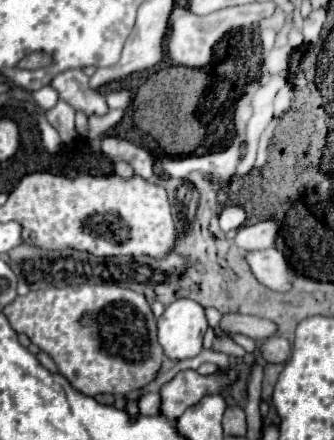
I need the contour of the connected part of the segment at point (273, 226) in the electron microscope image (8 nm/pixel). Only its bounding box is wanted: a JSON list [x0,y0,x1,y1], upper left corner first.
[236,219,280,251]

